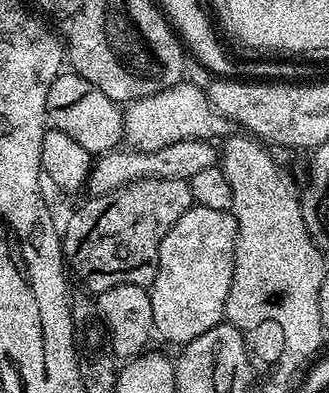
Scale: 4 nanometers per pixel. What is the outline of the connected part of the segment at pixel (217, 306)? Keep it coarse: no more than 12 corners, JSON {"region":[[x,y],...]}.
{"region":[[191,206],[160,241],[154,330],[223,322],[238,223]]}

